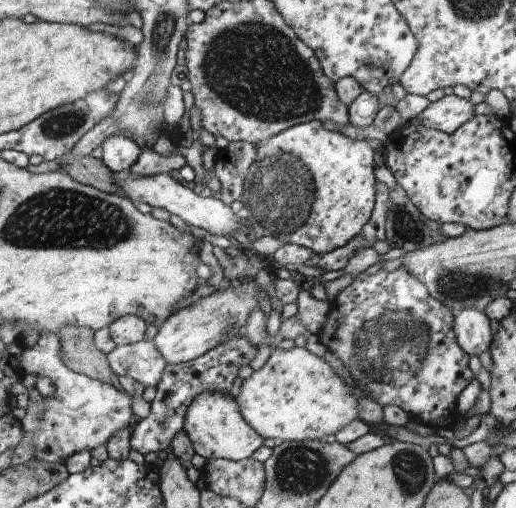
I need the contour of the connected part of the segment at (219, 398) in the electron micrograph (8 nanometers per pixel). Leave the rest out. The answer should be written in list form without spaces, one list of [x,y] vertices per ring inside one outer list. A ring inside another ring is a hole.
[[[224,391],[200,393],[188,407],[184,427],[194,451],[206,460],[214,458],[234,461],[250,459],[264,445],[265,437],[246,421],[237,399]]]

